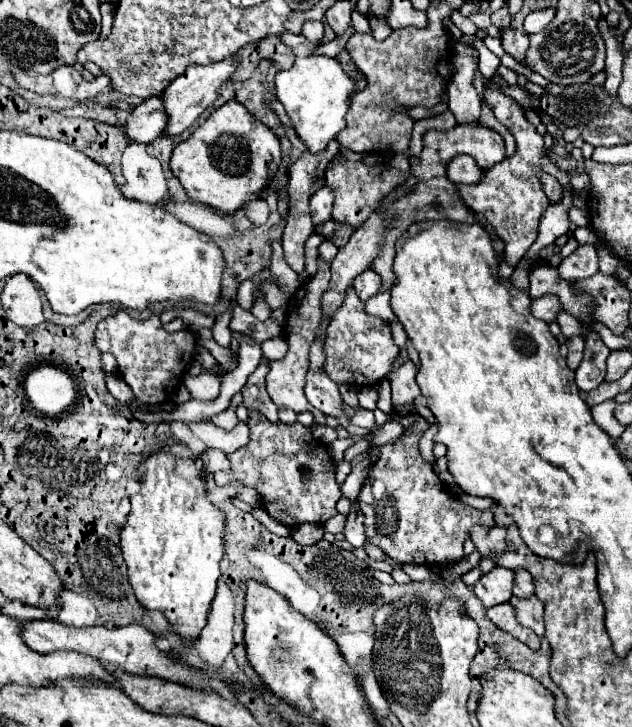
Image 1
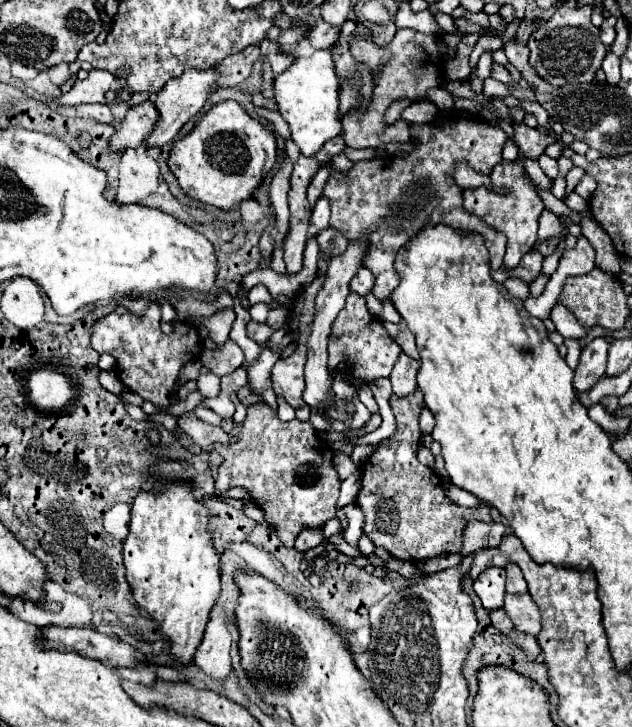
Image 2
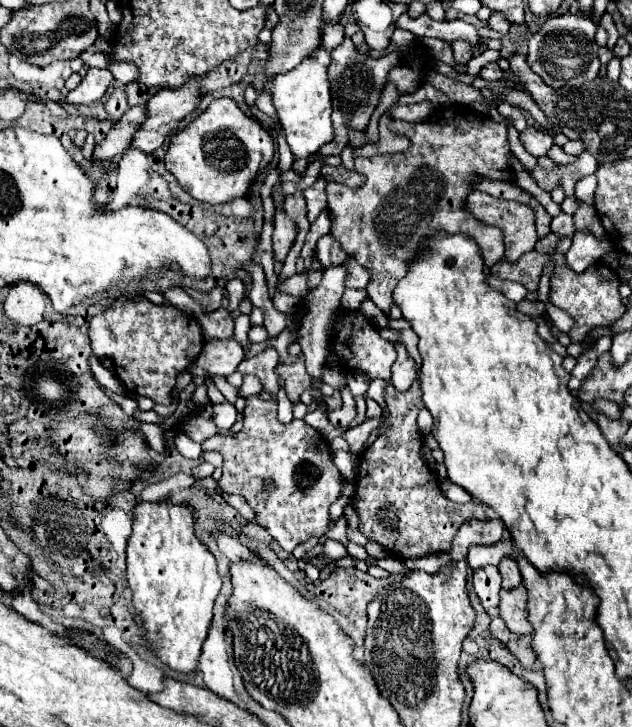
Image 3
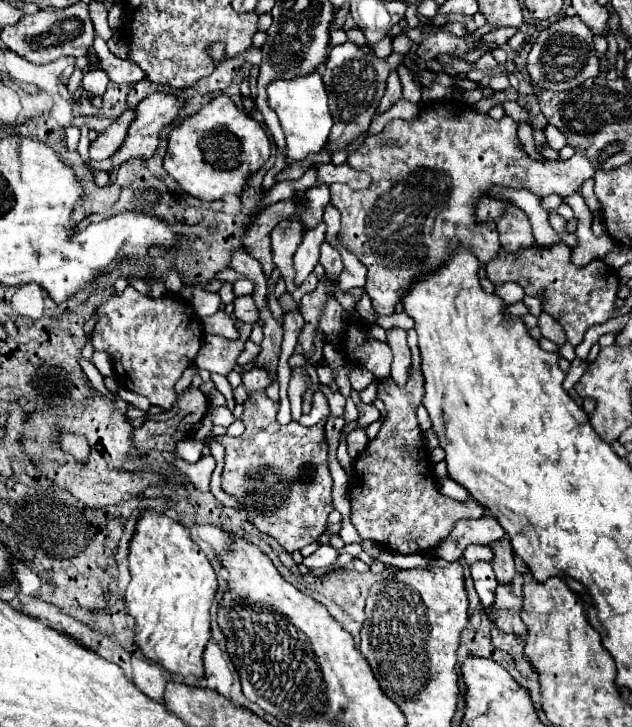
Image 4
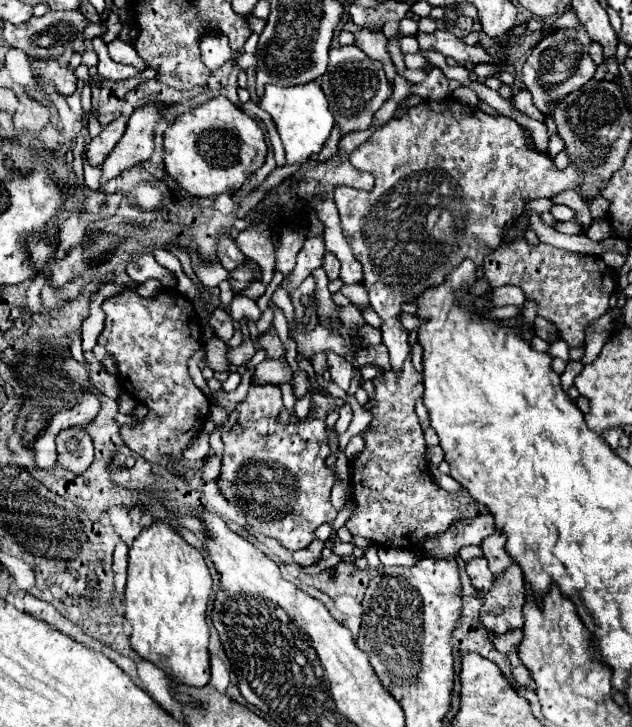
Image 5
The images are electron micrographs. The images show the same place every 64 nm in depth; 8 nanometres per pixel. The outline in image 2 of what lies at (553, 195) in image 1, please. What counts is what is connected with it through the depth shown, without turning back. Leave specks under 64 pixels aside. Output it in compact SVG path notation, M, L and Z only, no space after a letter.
M526 158L524 160L524 168L526 168L526 174L544 190L550 190L552 188L552 180L542 172L542 168L538 166L538 160L534 158Z

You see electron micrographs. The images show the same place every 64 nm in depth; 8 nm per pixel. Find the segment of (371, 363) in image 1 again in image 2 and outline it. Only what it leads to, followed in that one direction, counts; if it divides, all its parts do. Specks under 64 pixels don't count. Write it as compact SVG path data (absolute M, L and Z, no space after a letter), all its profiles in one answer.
M350 292L346 306L340 310L338 318L332 324L332 334L330 334L330 344L328 344L328 354L330 370L344 370L348 378L358 378L364 382L374 382L378 378L388 378L394 362L398 360L402 348L388 336L384 326L368 314L366 300L354 292Z

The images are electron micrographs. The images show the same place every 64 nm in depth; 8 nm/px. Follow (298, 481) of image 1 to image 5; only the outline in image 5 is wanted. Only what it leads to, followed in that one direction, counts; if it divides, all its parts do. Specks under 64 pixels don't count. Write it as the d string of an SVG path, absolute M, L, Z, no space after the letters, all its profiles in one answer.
M250 384L248 396L236 406L238 410L238 424L242 426L242 434L234 434L232 430L222 432L224 442L224 454L222 454L222 472L218 478L218 488L228 500L228 504L234 504L242 508L248 526L254 532L260 532L268 538L278 540L288 550L300 550L306 548L314 540L314 530L320 524L334 522L336 508L330 502L330 490L334 486L334 474L330 466L326 464L326 458L330 456L328 446L328 434L326 434L326 416L334 408L340 408L344 404L342 398L334 396L318 396L318 402L312 402L314 412L308 414L302 422L280 422L278 416L282 412L282 394L280 384Z

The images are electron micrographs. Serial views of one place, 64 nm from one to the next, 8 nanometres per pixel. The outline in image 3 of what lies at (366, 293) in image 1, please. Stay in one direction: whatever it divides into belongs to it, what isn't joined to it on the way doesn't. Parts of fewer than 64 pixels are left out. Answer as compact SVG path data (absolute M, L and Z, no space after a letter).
M348 258L346 260L346 268L348 268L348 280L346 280L346 288L356 288L356 290L362 290L366 288L368 280L370 280L370 272L360 266L354 258Z

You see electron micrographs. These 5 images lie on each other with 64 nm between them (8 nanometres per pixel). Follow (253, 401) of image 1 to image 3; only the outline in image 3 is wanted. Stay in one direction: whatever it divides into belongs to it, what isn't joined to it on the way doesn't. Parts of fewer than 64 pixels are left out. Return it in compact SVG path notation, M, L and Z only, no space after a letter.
M266 348L264 352L256 354L254 358L242 360L238 364L238 370L246 372L246 374L256 374L262 380L264 390L272 392L272 396L274 396L278 392L278 380L276 380L276 372L274 372L274 368L278 366L278 363L278 352L274 348Z

